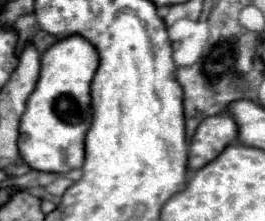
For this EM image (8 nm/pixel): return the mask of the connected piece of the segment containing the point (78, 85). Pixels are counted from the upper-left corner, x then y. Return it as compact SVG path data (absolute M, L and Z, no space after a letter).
M67 36L41 56L41 74L19 128L19 152L23 160L41 172L65 174L81 168L85 160L85 132L91 124L89 86L99 66L99 54L83 36Z

